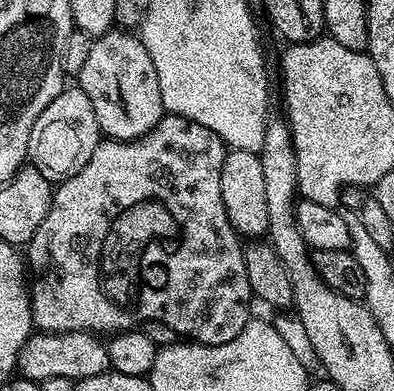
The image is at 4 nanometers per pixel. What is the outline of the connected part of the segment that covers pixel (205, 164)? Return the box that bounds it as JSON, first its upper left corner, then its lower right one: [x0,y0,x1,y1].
[26,113,254,346]

